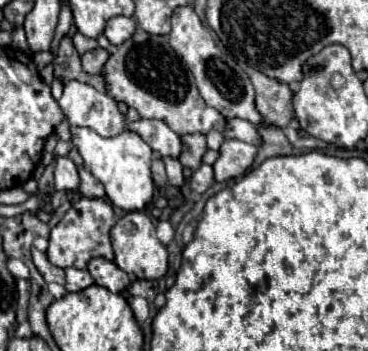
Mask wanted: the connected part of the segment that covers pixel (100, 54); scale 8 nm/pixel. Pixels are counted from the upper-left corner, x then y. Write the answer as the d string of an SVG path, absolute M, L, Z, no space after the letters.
M97 47L97 49L93 49L93 51L83 53L83 57L81 57L83 71L85 71L85 73L91 73L91 75L99 73L101 67L105 65L105 59L107 59L107 57L109 57L109 53L107 53L103 47Z

